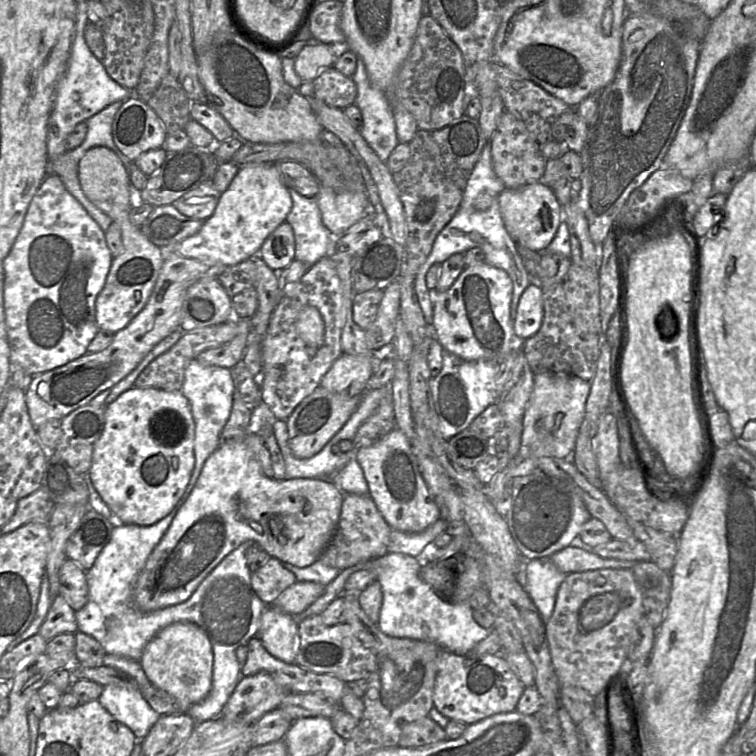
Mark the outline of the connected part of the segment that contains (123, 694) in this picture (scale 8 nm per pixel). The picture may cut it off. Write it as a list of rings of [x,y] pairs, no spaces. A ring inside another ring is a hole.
[[[134,682],[108,684],[98,698],[101,705],[142,740],[161,715],[151,708]]]

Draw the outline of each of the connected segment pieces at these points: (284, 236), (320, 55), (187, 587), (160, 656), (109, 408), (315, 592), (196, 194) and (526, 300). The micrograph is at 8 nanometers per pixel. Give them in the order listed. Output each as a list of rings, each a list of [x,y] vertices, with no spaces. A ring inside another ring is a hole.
[[[284,221],[263,242],[258,255],[274,271],[280,272],[295,259],[295,236],[292,226]]]
[[[331,44],[307,45],[294,58],[294,68],[303,81],[313,81],[321,71],[333,67],[339,50]]]
[[[245,441],[219,445],[206,459],[191,493],[147,558],[133,587],[132,604],[142,612],[151,612],[185,602],[223,558],[247,540],[255,541],[280,562],[309,566],[320,559],[331,542],[342,502],[343,493],[329,478],[275,480],[261,473],[255,455]]]
[[[175,622],[161,629],[147,643],[139,662],[149,681],[179,702],[190,703],[190,705],[199,703],[211,690],[212,645],[206,633],[193,622]]]
[[[131,387],[105,406],[104,416],[104,429],[94,445],[88,470],[92,484],[117,521],[150,526],[173,509],[192,473],[195,424],[190,404],[180,390]]]
[[[296,581],[285,589],[272,606],[284,613],[296,616],[304,612],[324,592],[325,586],[310,581]]]
[[[203,183],[181,196],[173,206],[186,217],[207,220],[214,213],[220,195],[211,183]]]
[[[532,282],[522,293],[517,306],[513,320],[515,335],[521,339],[531,337],[541,327],[542,319],[542,288],[537,282]]]

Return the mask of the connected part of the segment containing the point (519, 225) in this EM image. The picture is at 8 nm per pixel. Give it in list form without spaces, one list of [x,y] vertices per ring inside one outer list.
[[[541,181],[516,189],[505,188],[498,196],[504,227],[511,239],[530,250],[542,252],[564,221],[563,209],[554,192]]]

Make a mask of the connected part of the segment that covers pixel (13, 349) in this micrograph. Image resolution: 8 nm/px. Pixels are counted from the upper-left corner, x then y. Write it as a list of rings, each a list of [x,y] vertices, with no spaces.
[[[49,172],[31,199],[19,234],[3,261],[3,305],[7,339],[10,347],[10,361],[14,367],[22,368],[31,375],[37,375],[65,365],[88,353],[88,345],[100,330],[96,323],[96,298],[105,285],[112,260],[113,256],[107,247],[104,231],[89,216],[81,204],[68,192],[59,176]]]

